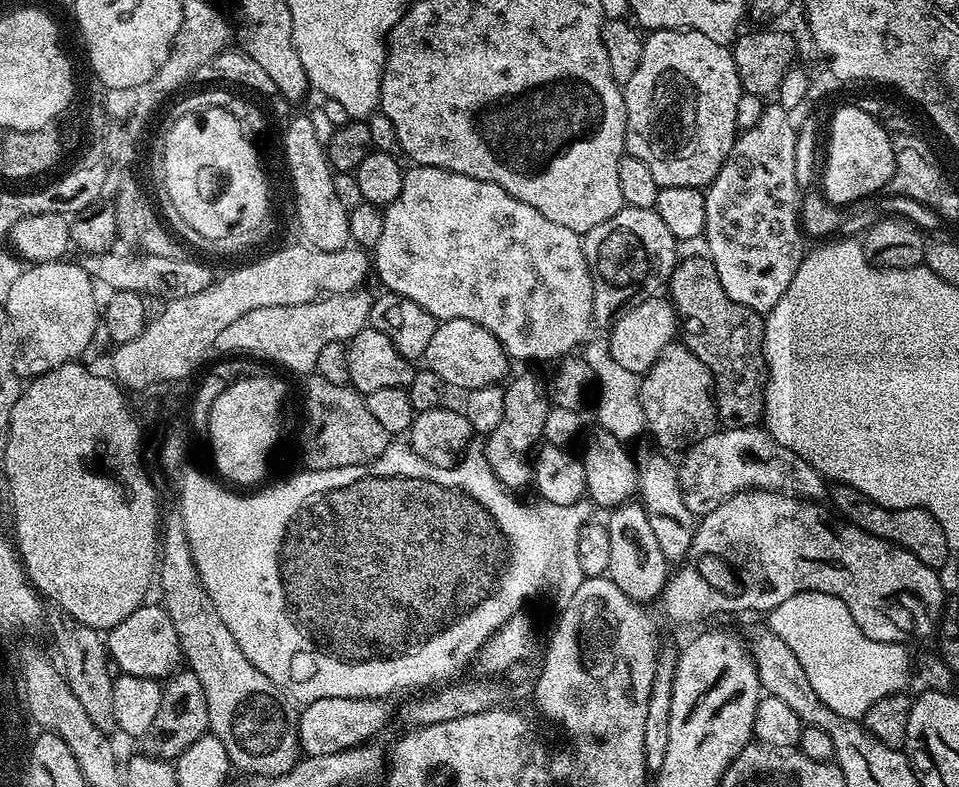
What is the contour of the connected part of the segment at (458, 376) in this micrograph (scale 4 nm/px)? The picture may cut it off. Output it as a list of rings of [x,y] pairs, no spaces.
[[[446,320],[437,323],[434,338],[430,338],[430,346],[426,346],[423,363],[437,372],[445,385],[461,390],[481,388],[491,384],[500,384],[508,372],[510,358],[504,353],[504,347],[482,326],[469,320]]]

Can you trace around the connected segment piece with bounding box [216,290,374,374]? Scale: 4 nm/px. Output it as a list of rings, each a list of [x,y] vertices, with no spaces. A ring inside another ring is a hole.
[[[357,290],[298,306],[266,306],[250,310],[250,314],[242,314],[234,326],[226,326],[226,330],[218,334],[216,348],[237,352],[240,356],[253,356],[256,360],[269,360],[292,372],[312,374],[317,371],[319,354],[327,343],[345,343],[366,327],[373,299],[373,293],[368,290]]]

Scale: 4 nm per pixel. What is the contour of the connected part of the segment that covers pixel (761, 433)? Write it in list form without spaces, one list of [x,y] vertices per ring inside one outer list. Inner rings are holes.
[[[720,428],[685,451],[677,472],[683,501],[695,517],[702,518],[745,490],[776,491],[811,503],[823,503],[829,497],[830,488],[823,473],[787,450],[773,433],[771,436],[762,429]]]

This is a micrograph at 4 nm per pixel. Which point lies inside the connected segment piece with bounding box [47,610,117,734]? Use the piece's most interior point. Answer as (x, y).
(85, 663)

